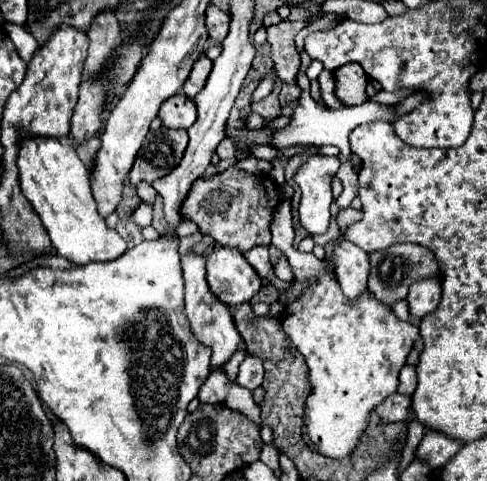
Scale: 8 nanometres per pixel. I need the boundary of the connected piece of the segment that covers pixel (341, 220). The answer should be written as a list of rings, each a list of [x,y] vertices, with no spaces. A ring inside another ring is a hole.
[[[341,210],[337,214],[337,224],[341,228],[341,232],[345,232],[345,228],[353,222],[359,222],[361,220],[361,210]]]

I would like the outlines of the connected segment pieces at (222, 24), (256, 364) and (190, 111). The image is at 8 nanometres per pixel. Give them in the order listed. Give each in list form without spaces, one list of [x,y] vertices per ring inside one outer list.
[[[211,4],[211,8],[207,8],[205,12],[205,26],[207,26],[207,32],[213,40],[223,40],[229,32],[229,14],[223,12],[219,6]]]
[[[247,356],[243,360],[243,364],[239,366],[239,374],[237,374],[237,382],[249,390],[255,390],[261,386],[263,382],[263,364],[259,358],[255,356]]]
[[[175,94],[171,96],[171,100],[163,102],[159,118],[167,128],[191,128],[197,120],[195,102],[185,94]]]

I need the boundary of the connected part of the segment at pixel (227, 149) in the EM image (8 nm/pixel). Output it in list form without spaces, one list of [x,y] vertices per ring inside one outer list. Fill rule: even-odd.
[[[224,138],[216,148],[216,153],[219,158],[228,159],[235,156],[235,147],[229,138]]]

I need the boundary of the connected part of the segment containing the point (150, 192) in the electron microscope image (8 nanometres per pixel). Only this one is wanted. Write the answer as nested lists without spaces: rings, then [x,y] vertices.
[[[140,182],[139,186],[137,186],[137,193],[143,201],[151,205],[154,204],[157,192],[151,185],[146,182]]]

